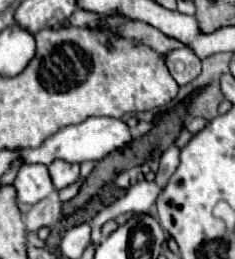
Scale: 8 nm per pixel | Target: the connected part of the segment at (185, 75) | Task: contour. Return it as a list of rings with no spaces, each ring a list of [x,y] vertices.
[[[175,49],[167,55],[167,69],[171,73],[171,77],[179,83],[179,85],[187,85],[191,83],[199,73],[201,73],[201,59],[197,59],[197,55],[193,55],[193,51],[185,49]]]

